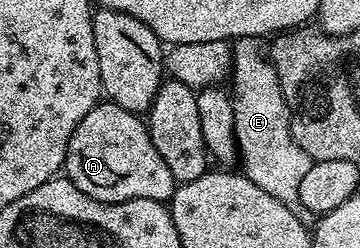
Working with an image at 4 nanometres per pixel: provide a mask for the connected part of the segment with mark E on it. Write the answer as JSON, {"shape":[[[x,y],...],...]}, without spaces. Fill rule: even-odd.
{"shape":[[[256,36],[240,37],[232,45],[231,95],[235,110],[235,138],[243,175],[255,182],[259,190],[267,190],[271,198],[279,198],[293,211],[295,218],[306,226],[312,225],[315,214],[299,202],[299,184],[307,174],[311,159],[292,138],[290,107],[286,102],[276,68],[267,58],[266,49]]]}

